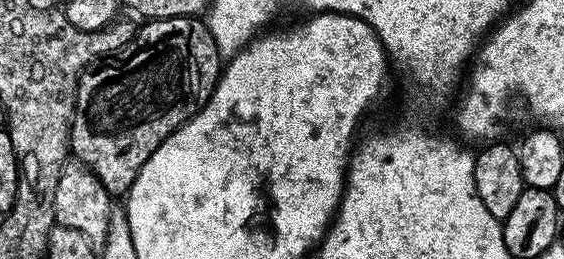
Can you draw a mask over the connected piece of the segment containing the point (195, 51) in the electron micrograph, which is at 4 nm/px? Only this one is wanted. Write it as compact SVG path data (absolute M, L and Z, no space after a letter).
M197 16L173 17L163 21L150 19L143 25L146 26L143 29L141 26L135 32L134 38L128 44L123 45L118 52L110 54L97 67L87 68L86 72L78 79L78 92L74 95L74 118L70 124L70 153L73 156L78 156L75 158L98 176L103 187L112 195L118 195L118 193L122 193L121 195L129 194L132 183L136 183L136 175L140 175L140 167L144 167L144 163L148 163L152 151L156 151L156 147L160 147L160 143L164 143L164 139L171 137L183 123L190 120L198 112L203 103L209 101L210 96L214 94L214 87L218 84L218 78L224 68L223 58L218 55L218 48L212 39L205 20L199 19Z

